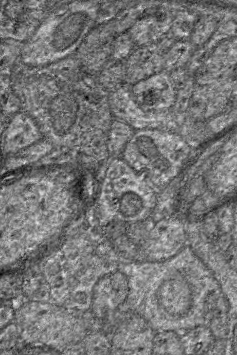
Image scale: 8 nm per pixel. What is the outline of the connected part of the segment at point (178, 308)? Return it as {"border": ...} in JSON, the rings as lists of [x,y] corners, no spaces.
{"border":[[[174,276],[166,280],[158,290],[160,306],[169,314],[185,314],[191,305],[191,291],[183,276]]]}

